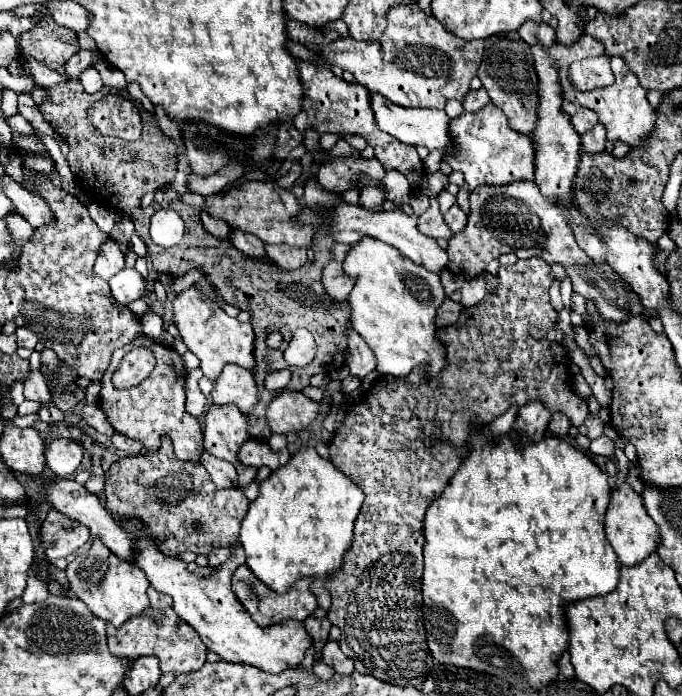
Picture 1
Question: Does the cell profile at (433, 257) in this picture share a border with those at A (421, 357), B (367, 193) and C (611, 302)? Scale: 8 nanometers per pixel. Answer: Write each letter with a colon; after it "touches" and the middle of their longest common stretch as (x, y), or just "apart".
A: touches (399, 251)
B: touches (368, 208)
C: touches (447, 259)

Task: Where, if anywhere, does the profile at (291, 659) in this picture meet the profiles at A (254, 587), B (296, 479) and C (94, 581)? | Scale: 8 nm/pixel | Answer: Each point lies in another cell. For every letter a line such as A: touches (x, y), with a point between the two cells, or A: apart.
A: touches (247, 610)
B: touches (243, 549)
C: touches (144, 573)

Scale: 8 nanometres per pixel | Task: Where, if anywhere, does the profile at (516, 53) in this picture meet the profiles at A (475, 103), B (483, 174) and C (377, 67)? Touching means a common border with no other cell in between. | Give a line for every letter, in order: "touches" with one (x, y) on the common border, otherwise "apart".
A: touches (487, 93)
B: touches (507, 120)
C: touches (481, 58)

